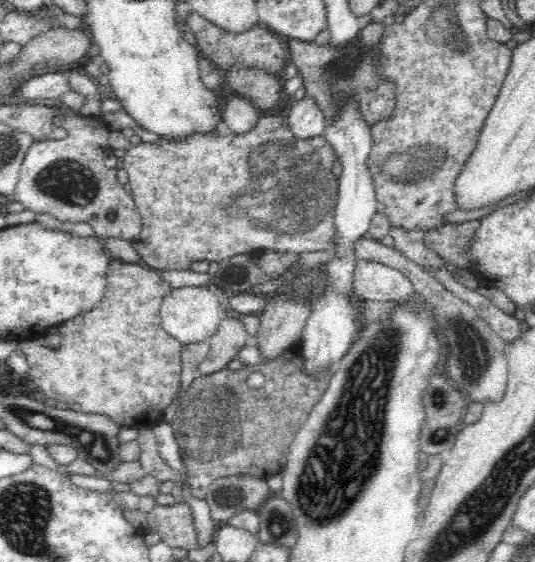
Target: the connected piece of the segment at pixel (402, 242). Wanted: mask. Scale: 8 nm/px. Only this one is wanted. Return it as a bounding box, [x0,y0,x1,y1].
[390,227,445,271]

